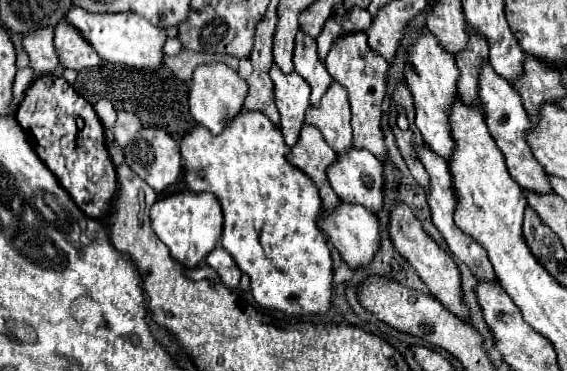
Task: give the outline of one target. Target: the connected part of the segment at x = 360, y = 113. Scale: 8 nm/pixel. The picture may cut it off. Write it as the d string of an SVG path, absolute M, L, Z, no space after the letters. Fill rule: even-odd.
M353 33L347 37L341 37L327 57L327 71L329 75L347 89L349 103L351 103L351 127L353 127L353 145L357 149L367 149L373 153L379 161L385 161L389 157L383 129L381 129L381 105L387 93L387 71L389 63L377 55L367 41L365 33Z

